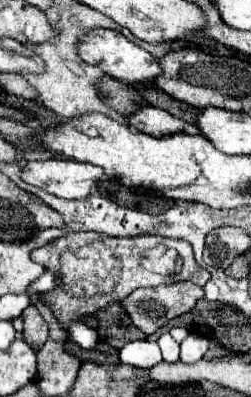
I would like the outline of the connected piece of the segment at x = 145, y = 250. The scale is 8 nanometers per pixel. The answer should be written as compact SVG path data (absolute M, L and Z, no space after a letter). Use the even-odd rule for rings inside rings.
M77 231L33 249L31 259L55 273L55 291L43 293L41 301L51 309L65 331L71 323L79 323L83 317L95 315L107 307L107 303L125 299L137 287L155 287L175 281L193 281L197 285L205 285L209 279L209 271L197 265L193 249L187 241L161 235L109 237L95 231ZM175 259L183 259L181 271L175 271Z

